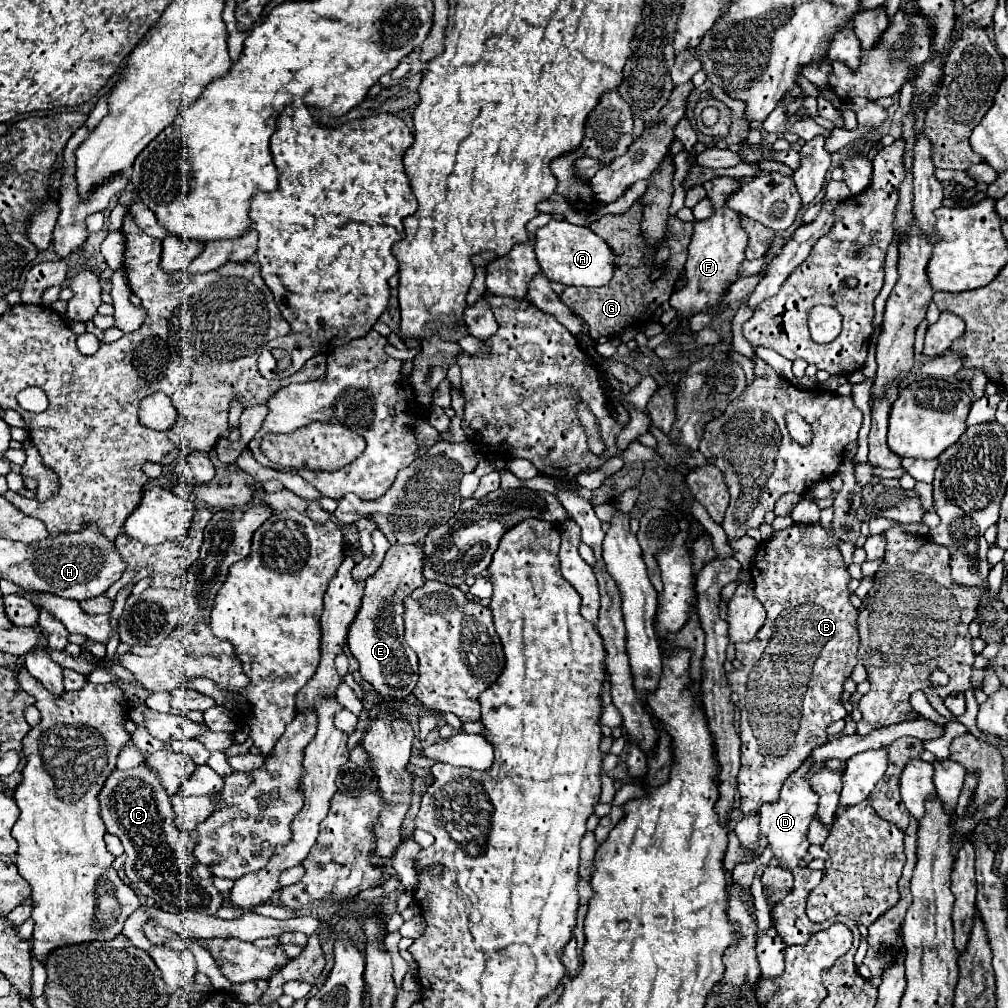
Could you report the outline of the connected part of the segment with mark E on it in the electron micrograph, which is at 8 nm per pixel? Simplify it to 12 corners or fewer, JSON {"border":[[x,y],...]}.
{"border":[[419,544],[391,546],[365,582],[349,650],[379,696],[403,702],[417,654],[403,600],[423,584]]}

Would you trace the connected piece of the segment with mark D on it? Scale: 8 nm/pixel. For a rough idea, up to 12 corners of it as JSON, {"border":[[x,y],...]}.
{"border":[[811,760],[763,804],[761,832],[781,868],[795,870],[809,848],[817,792]]}

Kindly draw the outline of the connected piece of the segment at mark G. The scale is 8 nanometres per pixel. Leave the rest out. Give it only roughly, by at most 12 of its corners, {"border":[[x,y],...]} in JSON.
{"border":[[641,204],[591,230],[615,254],[601,288],[569,286],[561,302],[611,338],[671,298],[693,224],[669,218],[663,274],[649,280]]}

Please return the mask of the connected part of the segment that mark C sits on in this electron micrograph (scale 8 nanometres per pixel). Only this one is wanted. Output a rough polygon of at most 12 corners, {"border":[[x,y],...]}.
{"border":[[145,762],[97,798],[125,874],[165,912],[217,914],[223,894],[173,824]]}

